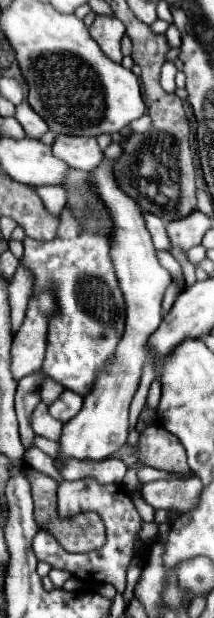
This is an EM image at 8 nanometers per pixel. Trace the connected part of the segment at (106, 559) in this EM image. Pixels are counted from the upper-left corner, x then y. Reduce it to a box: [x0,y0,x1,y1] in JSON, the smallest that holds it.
[34,478,142,594]

